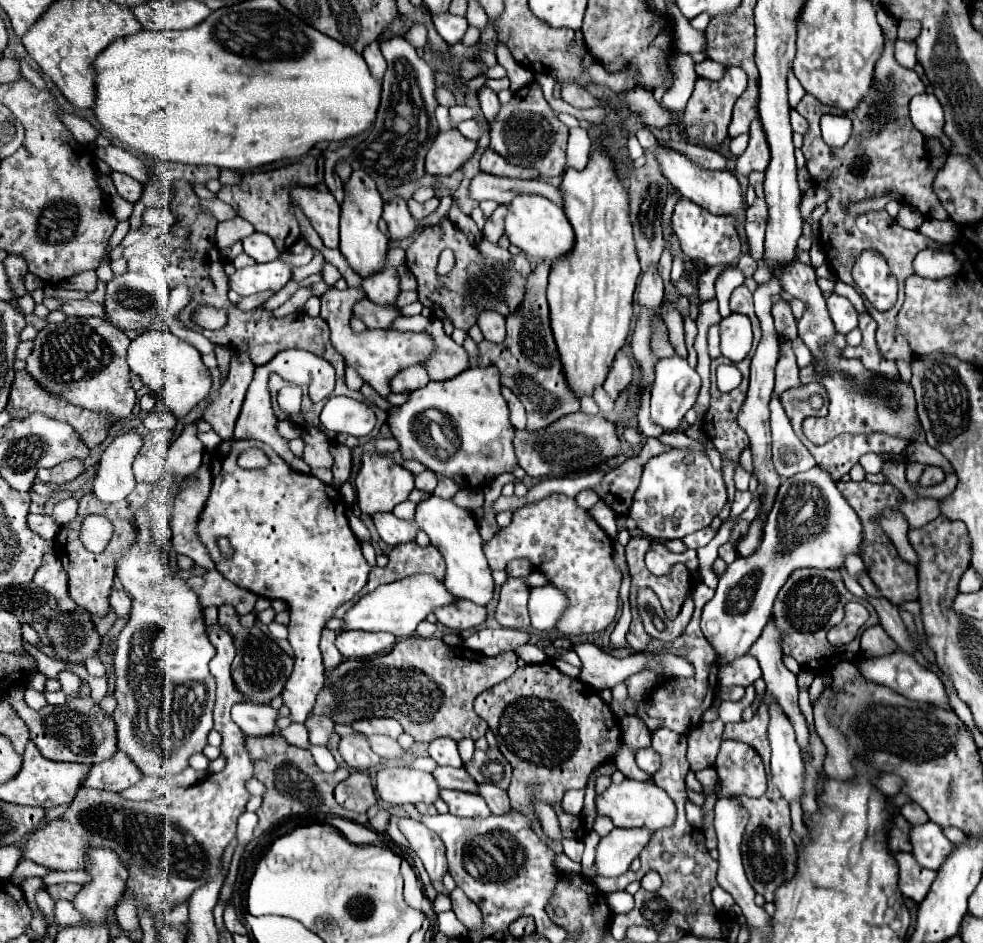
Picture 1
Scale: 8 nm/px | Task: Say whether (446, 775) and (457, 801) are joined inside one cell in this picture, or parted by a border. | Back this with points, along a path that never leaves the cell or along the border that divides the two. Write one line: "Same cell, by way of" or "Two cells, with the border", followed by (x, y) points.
Two cells, with the border (441, 789), (459, 790), (462, 792), (479, 795)

